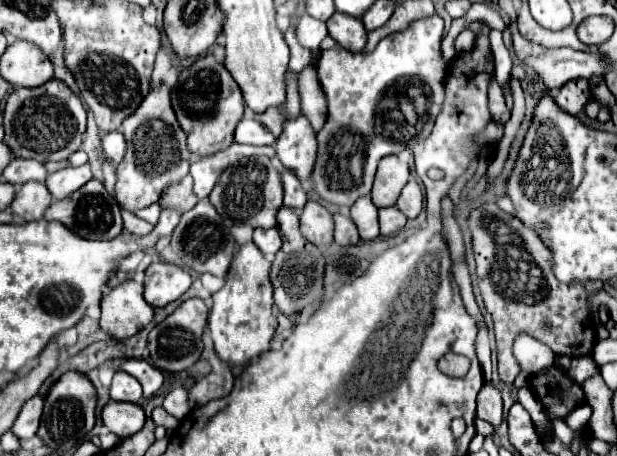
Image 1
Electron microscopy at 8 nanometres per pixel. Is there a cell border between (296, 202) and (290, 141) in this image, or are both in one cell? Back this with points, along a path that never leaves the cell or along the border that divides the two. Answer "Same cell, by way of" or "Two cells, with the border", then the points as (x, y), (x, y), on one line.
Two cells, with the border (280, 166), (283, 166), (284, 168), (290, 170), (290, 172), (293, 172), (296, 175), (296, 178), (300, 180), (300, 182), (305, 186)

